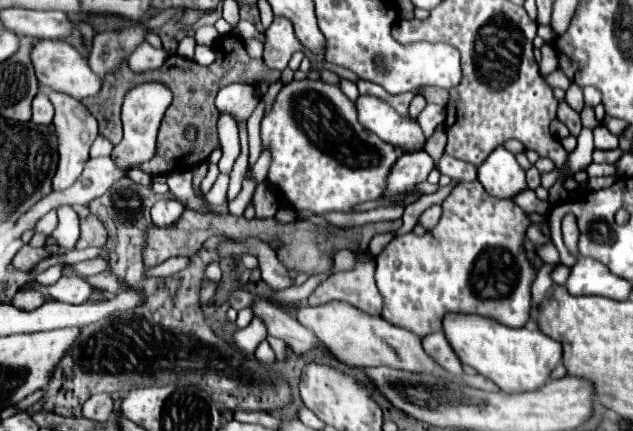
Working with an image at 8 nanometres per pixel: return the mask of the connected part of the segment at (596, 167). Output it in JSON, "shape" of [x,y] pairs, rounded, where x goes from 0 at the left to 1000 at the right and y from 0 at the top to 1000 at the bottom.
{"shape":[[[935,376],[926,399],[929,399],[929,408],[964,408],[964,404],[973,404],[973,390],[967,381],[942,381],[942,376]]]}

